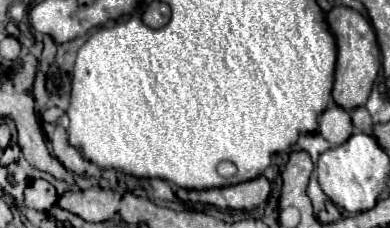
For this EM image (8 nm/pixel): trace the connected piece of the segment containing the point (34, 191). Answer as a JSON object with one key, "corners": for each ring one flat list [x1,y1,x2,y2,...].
{"corners":[[32,178,30,184,24,188,24,206,40,212,50,212,58,202,56,188,42,180,42,178]]}

